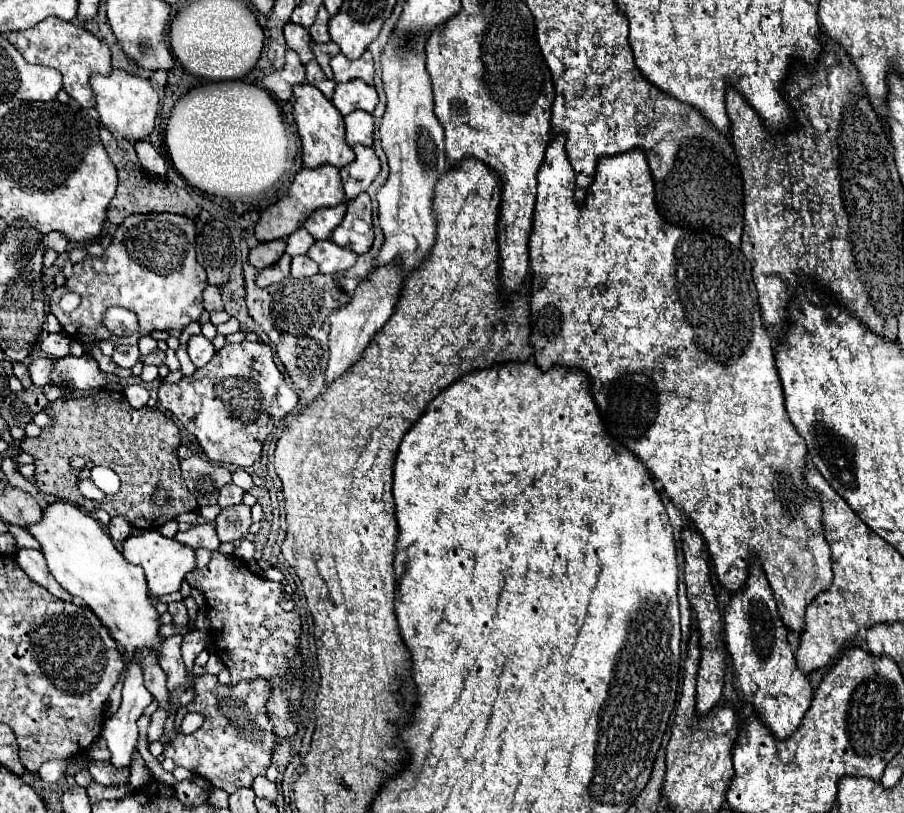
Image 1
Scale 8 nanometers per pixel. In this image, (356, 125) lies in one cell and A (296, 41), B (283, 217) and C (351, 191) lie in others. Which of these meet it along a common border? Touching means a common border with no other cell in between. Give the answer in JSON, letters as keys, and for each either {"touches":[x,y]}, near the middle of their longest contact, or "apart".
{"A":"apart","B":"apart","C":{"touches":[362,145]}}

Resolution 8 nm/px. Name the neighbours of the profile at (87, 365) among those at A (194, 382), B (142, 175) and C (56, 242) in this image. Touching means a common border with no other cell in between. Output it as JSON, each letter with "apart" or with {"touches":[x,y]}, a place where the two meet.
{"A":"apart","B":"apart","C":"apart"}

